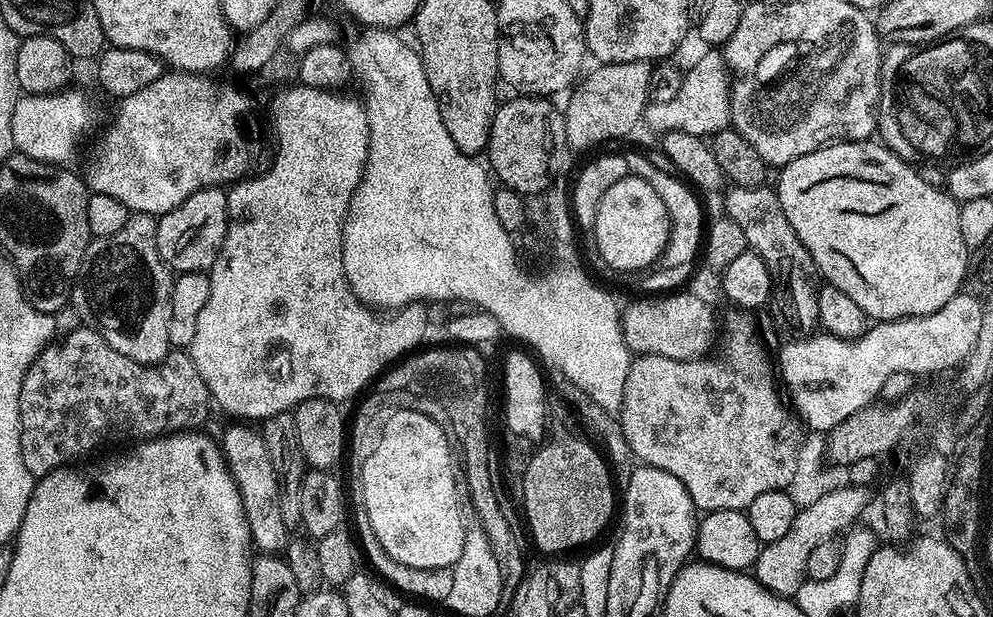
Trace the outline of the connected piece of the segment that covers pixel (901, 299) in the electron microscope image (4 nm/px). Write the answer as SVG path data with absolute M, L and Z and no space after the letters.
M837 142L824 148L814 150L810 154L802 154L802 158L794 158L794 162L783 165L779 169L780 181L774 184L776 197L782 202L782 210L786 210L786 219L794 226L794 234L806 246L816 263L816 271L827 283L838 286L853 302L858 302L862 310L873 321L902 320L908 317L934 314L946 302L956 296L965 286L964 275L968 272L968 256L970 250L966 242L962 242L962 230L958 223L960 204L949 196L944 188L930 186L930 182L922 182L918 178L915 167L909 161L900 159L891 148L883 143L875 142Z

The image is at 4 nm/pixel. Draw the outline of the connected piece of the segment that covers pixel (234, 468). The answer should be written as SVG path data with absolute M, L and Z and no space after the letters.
M232 422L225 430L224 440L222 439L224 461L228 463L230 474L238 486L253 545L257 549L260 547L261 553L280 554L290 539L290 528L282 518L282 506L278 506L278 482L270 454L266 450L266 442L263 435L252 428L255 427L244 422Z

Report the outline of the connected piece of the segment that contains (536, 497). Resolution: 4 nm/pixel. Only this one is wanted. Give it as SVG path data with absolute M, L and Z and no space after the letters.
M556 428L553 432L551 429L529 468L525 484L528 513L536 538L544 548L558 548L568 554L571 548L580 548L598 539L600 531L611 522L612 511L615 508L617 511L618 492L615 492L610 465L601 449L592 444L564 428Z

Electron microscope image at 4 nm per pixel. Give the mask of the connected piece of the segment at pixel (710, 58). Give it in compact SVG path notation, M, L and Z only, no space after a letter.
M704 50L704 53L692 64L692 69L687 69L682 78L682 87L678 95L671 102L649 103L644 110L643 123L649 124L656 134L666 132L685 132L701 138L711 138L717 132L725 131L729 127L732 118L732 89L734 77L728 67L728 61L724 59L723 51Z

